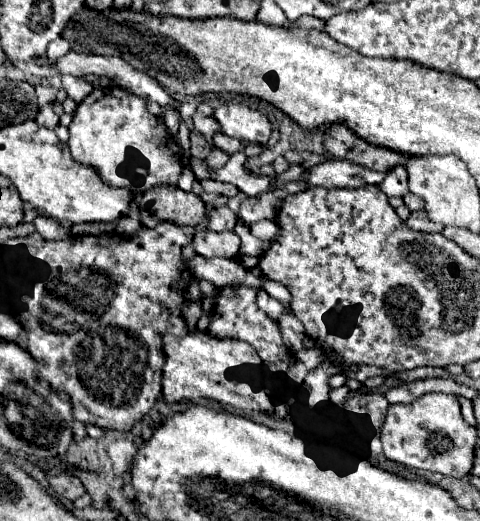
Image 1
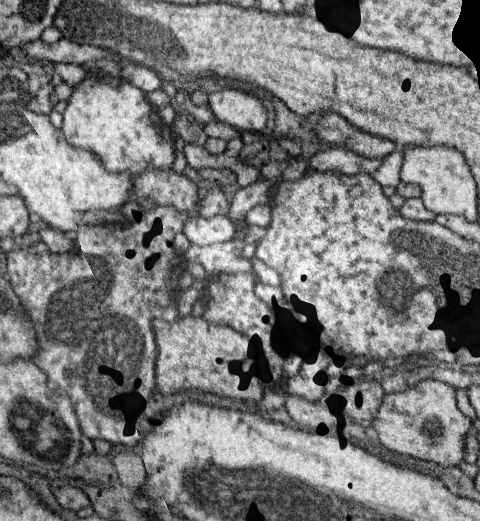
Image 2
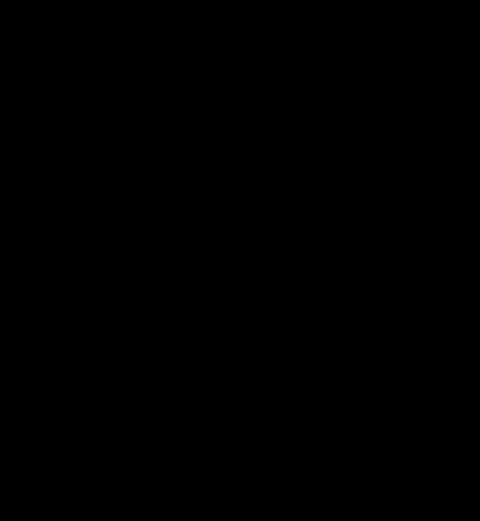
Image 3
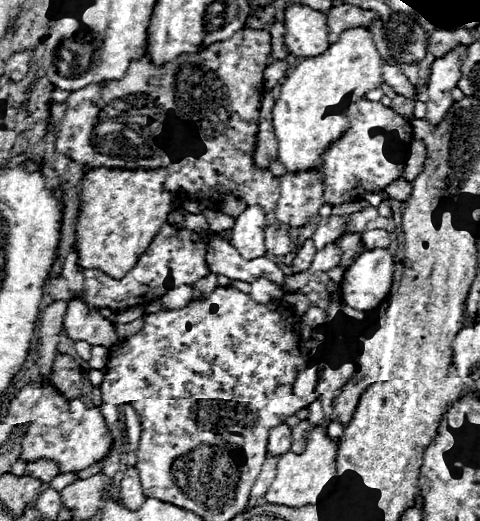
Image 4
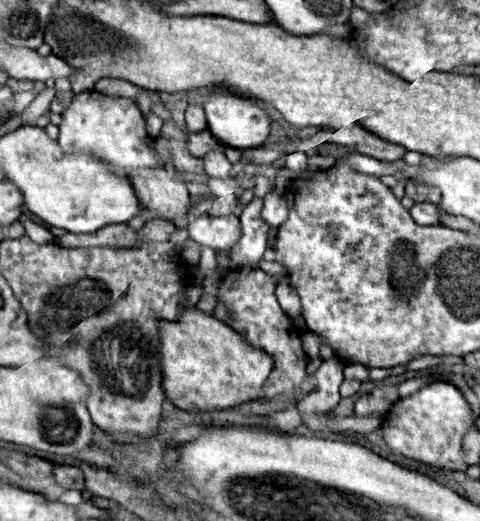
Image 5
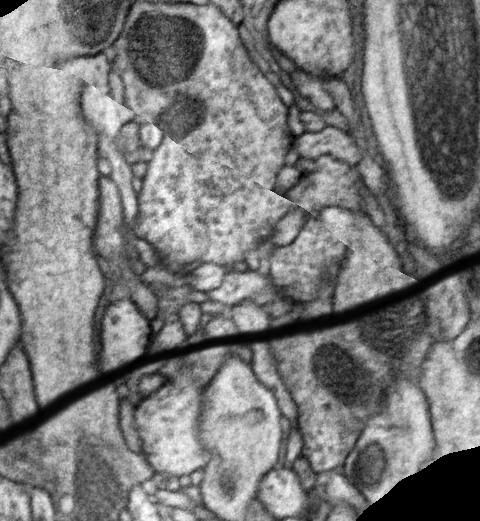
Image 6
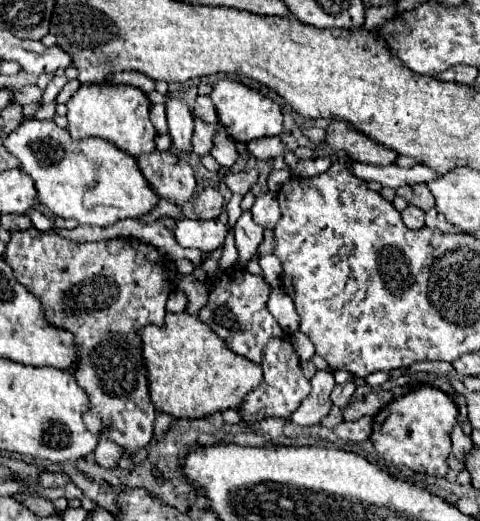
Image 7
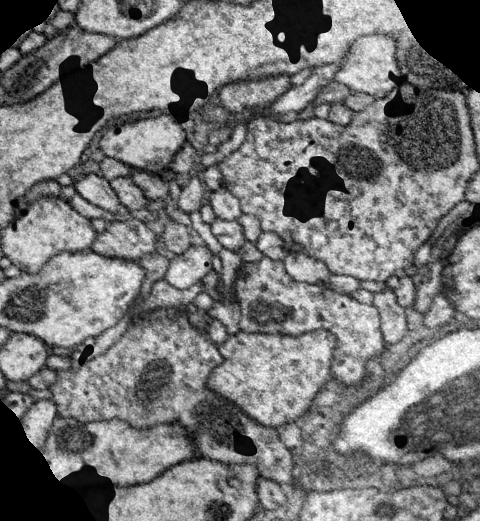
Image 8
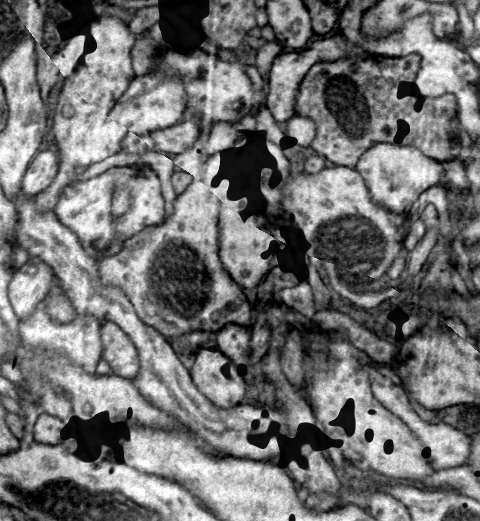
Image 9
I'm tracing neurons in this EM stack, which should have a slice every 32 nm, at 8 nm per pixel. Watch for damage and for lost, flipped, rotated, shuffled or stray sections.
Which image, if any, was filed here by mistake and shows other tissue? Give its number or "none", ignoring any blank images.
9

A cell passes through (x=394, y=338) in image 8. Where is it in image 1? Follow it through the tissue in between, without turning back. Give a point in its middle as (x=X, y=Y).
(x=315, y=392)

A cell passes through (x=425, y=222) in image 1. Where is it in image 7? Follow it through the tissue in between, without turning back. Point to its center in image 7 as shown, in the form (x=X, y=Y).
(x=414, y=218)

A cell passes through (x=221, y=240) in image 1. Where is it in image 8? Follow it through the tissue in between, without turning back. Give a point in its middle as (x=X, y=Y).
(x=184, y=271)

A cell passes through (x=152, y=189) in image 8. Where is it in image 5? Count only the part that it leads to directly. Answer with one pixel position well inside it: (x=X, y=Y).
(x=216, y=166)

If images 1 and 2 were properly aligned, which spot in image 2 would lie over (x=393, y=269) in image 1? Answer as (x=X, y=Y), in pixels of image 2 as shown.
(x=388, y=257)

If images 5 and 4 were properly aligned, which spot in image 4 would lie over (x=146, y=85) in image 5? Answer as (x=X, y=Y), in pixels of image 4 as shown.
(x=413, y=193)

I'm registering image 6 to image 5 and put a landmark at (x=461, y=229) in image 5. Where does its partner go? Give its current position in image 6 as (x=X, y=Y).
(x=121, y=78)

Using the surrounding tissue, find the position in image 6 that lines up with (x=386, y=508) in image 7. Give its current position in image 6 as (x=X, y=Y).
(x=399, y=34)

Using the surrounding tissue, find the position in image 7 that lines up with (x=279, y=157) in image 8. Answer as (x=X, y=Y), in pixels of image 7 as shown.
(x=337, y=208)

